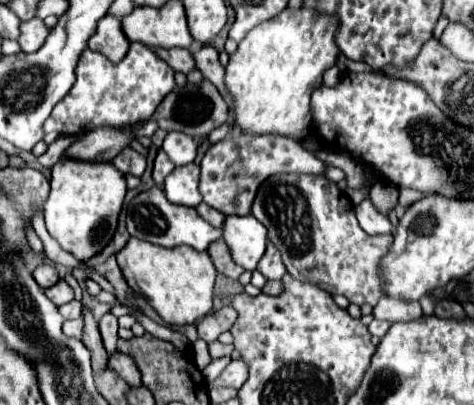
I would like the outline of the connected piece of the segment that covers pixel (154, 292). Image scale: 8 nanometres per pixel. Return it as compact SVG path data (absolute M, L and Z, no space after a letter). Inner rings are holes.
M130 238L128 244L116 254L116 258L128 286L136 294L146 298L154 306L154 310L164 318L166 324L194 324L198 318L210 312L216 268L206 252L198 252L190 246L158 248L146 240Z

